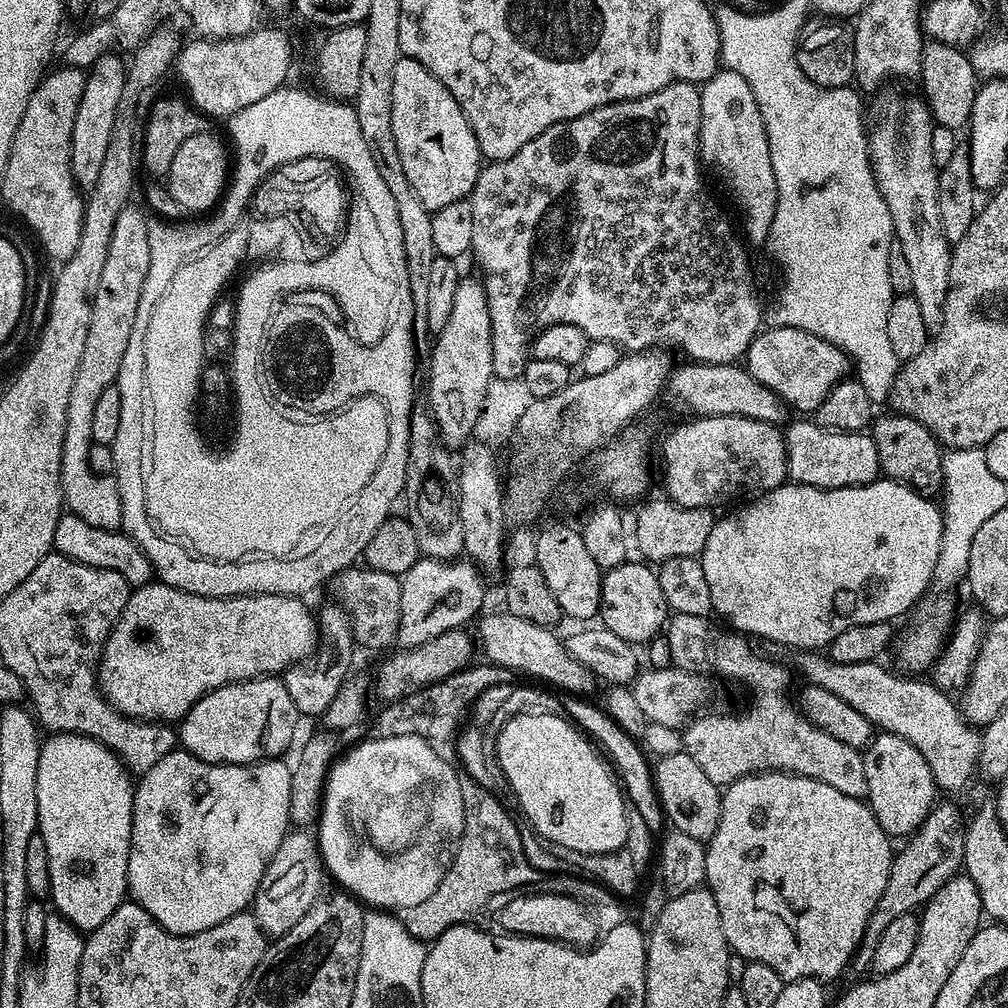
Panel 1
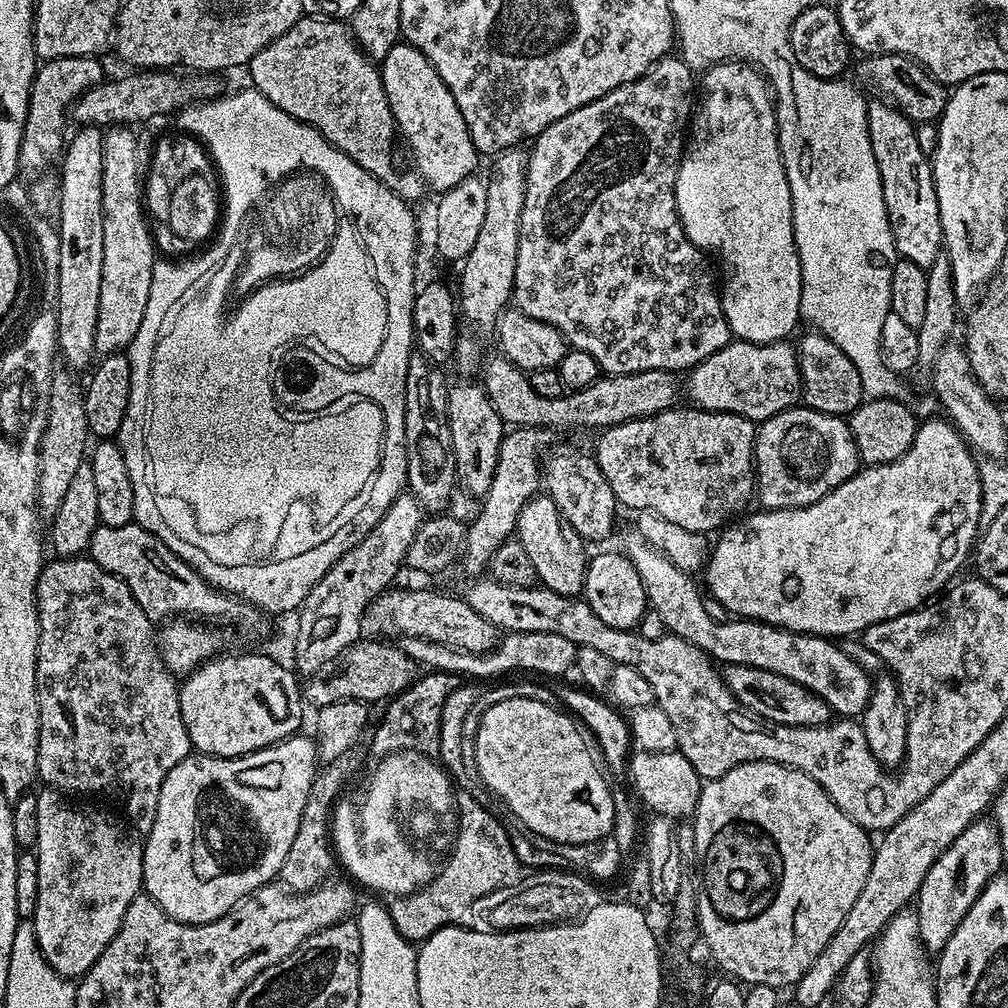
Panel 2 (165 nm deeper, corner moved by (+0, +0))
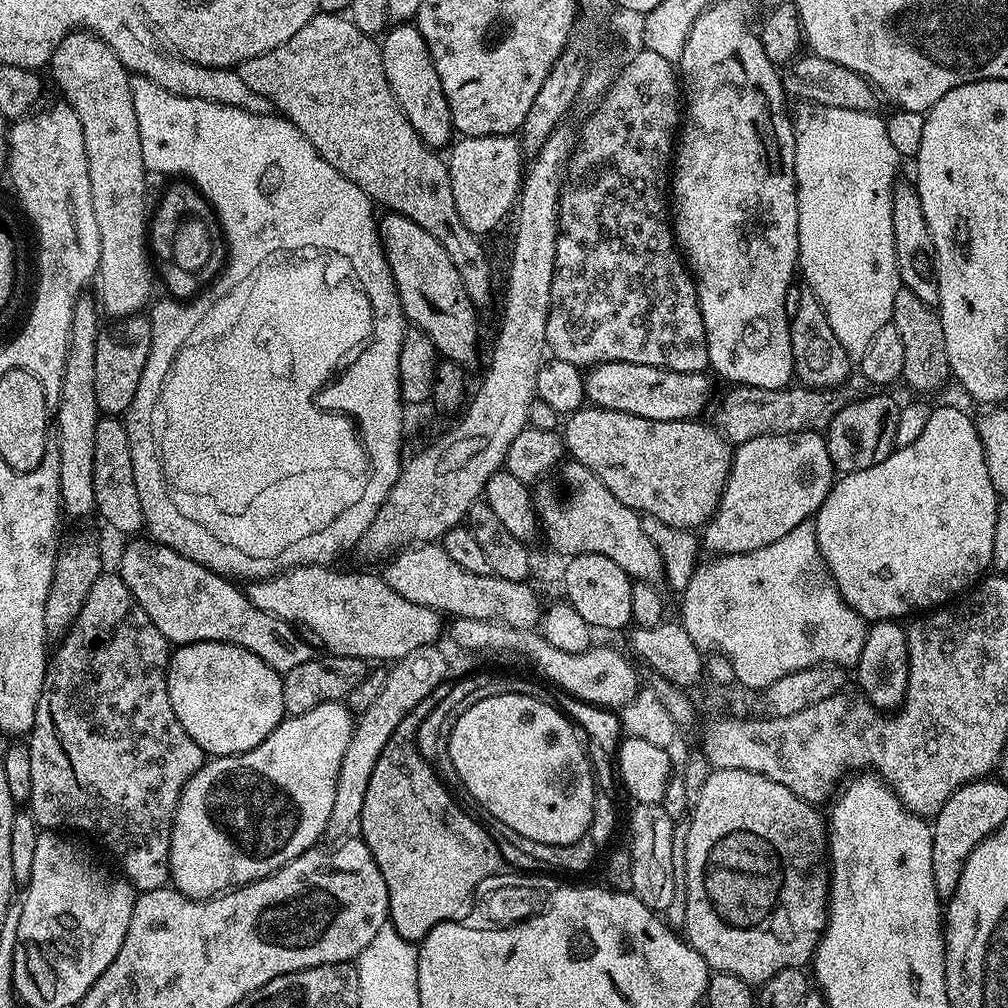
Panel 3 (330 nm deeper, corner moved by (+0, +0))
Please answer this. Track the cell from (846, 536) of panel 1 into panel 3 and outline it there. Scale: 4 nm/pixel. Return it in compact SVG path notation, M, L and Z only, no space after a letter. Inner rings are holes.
M936 406L932 408L929 422L923 427L922 434L914 442L897 447L886 459L878 462L878 466L870 466L866 470L841 475L833 483L830 494L824 499L814 517L820 556L824 559L824 567L832 575L832 581L838 586L842 598L859 616L864 617L865 621L899 621L904 618L900 616L909 615L908 617L911 617L913 614L920 614L925 610L939 608L949 603L953 598L967 593L989 571L994 550L994 518L997 503L998 497L994 490L994 482L990 478L990 470L986 470L976 420L968 417L960 408L938 408Z

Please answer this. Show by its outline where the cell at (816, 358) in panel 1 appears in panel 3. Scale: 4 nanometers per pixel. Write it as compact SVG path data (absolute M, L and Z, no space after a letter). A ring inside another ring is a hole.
M606 362L595 365L585 375L584 395L597 408L618 410L638 418L662 422L690 420L701 415L712 396L712 384L706 377L704 372L675 372L634 362Z

